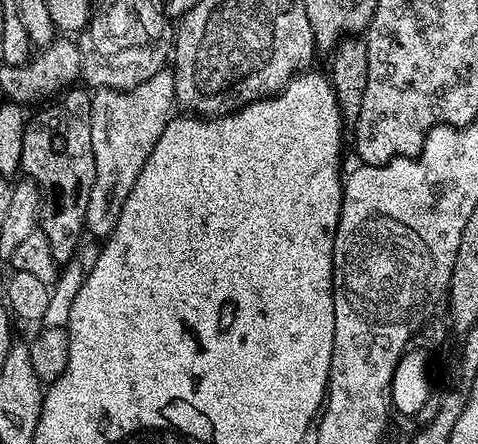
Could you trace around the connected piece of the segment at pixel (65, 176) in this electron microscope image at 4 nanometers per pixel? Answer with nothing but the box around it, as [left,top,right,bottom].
[21,87,95,266]

